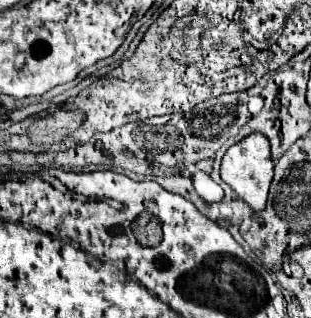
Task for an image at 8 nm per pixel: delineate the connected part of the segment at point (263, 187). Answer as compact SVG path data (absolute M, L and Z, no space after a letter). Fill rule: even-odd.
M249 134L247 138L243 138L239 144L231 146L221 162L221 180L231 186L231 190L243 198L251 210L259 212L265 208L267 202L267 194L269 194L269 184L273 180L273 162L271 162L271 154L269 154L269 140L265 140L265 136L261 134Z

